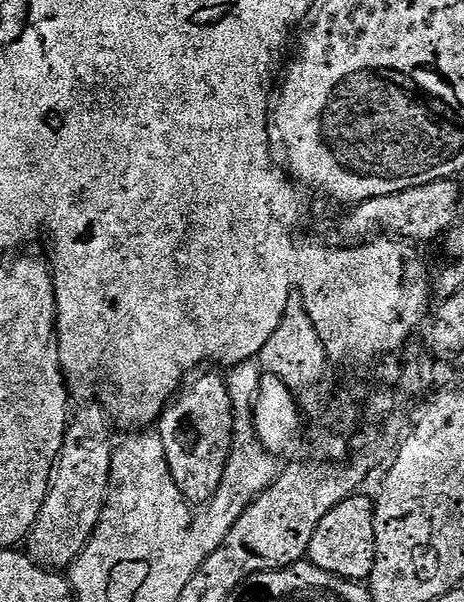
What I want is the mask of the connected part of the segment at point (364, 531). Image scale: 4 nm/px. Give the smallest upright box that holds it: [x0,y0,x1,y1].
[308,493,376,582]

